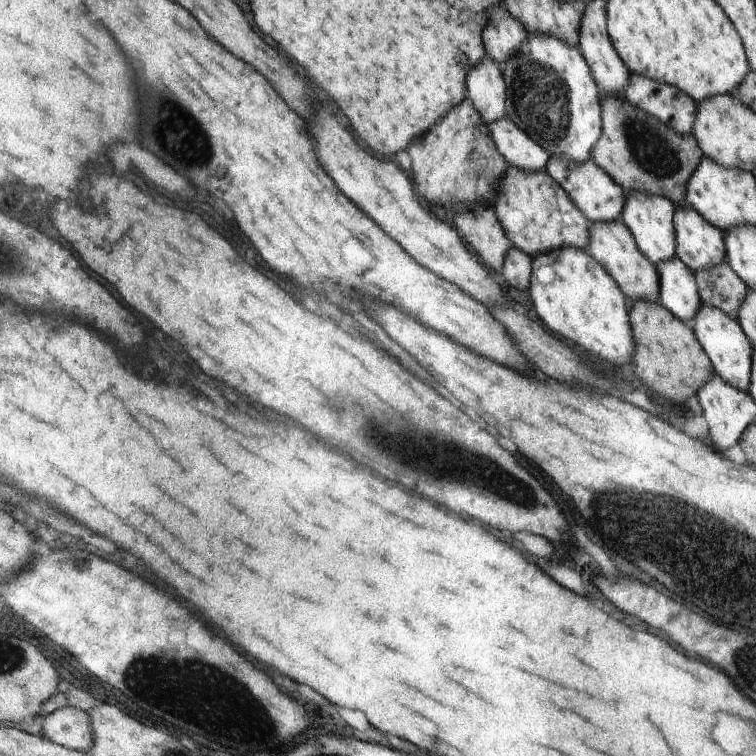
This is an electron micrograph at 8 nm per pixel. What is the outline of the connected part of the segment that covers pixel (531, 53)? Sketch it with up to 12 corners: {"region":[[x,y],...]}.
{"region":[[544,33],[502,64],[506,116],[551,157],[603,132],[578,46]]}

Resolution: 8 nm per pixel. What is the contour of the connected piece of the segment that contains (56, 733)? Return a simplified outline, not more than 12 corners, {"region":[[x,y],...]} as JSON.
{"region":[[62,707],[44,719],[46,738],[92,752],[90,716]]}

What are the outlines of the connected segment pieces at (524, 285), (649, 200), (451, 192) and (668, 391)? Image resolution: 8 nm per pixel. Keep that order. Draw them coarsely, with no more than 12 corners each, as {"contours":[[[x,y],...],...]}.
{"contours":[[[513,246],[503,262],[510,286],[526,290],[535,271],[532,257]],[[626,195],[617,220],[658,264],[675,256],[669,198]],[[471,97],[408,148],[421,196],[493,205],[507,172]],[[633,300],[636,376],[687,405],[714,373],[692,326]]]}

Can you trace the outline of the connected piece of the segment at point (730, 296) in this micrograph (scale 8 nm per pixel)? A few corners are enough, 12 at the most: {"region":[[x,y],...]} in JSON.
{"region":[[726,259],[696,271],[703,303],[739,322],[749,291]]}

